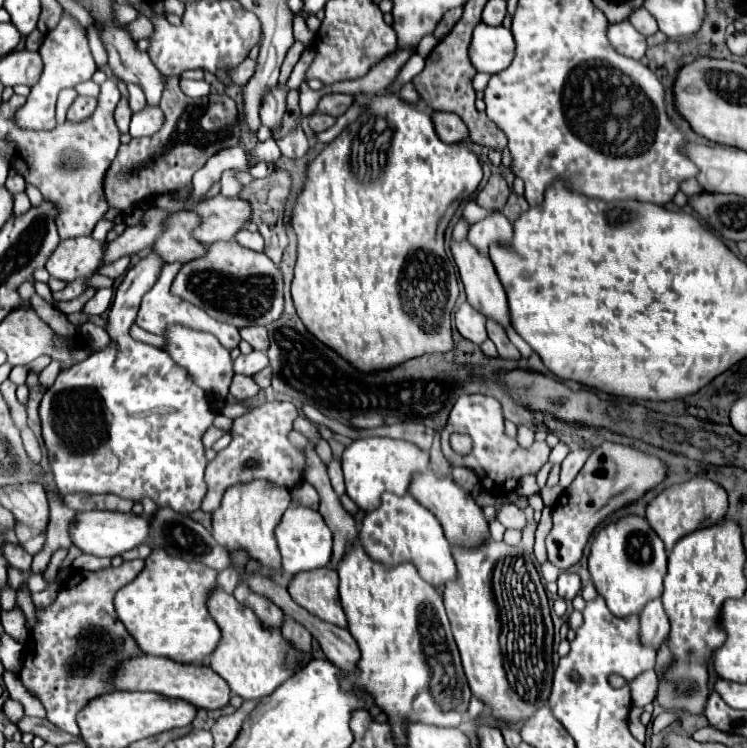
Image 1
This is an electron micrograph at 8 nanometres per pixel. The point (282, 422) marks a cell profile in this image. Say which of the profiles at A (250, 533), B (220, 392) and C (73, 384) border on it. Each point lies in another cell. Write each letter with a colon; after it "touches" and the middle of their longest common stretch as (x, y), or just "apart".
A: touches (248, 481)
B: apart
C: touches (205, 485)

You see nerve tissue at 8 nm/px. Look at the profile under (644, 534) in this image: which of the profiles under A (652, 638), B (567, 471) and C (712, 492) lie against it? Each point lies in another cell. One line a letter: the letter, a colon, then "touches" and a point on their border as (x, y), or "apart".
A: touches (647, 602)
B: apart
C: touches (656, 533)

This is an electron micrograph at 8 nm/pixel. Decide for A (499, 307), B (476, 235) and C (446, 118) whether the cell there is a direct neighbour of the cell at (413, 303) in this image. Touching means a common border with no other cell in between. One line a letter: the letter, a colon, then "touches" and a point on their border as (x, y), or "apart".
A: touches (454, 264)
B: apart
C: touches (439, 136)

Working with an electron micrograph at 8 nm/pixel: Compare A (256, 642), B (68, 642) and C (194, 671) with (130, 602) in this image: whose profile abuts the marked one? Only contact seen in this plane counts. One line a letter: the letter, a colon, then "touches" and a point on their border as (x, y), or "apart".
A: touches (216, 622)
B: touches (116, 611)
C: touches (173, 659)

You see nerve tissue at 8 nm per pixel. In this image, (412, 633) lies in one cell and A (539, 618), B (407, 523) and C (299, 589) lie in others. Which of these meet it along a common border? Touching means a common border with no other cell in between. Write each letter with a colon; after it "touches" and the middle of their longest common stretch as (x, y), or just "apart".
A: touches (455, 643)
B: touches (397, 564)
C: touches (339, 597)

